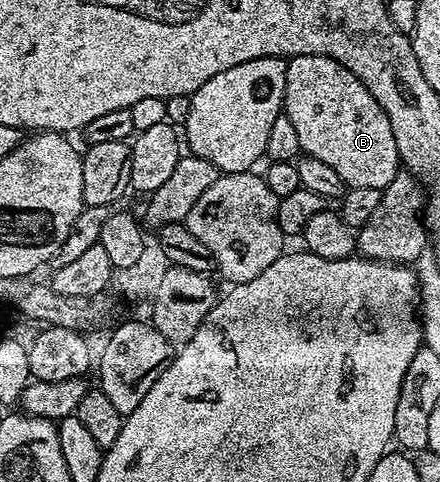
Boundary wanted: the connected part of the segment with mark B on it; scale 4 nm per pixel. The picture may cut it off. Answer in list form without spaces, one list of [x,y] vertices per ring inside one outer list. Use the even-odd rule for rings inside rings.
[[[295,56],[286,63],[285,69],[287,86],[283,114],[291,118],[295,125],[302,153],[319,158],[319,162],[327,162],[327,166],[331,166],[331,170],[335,170],[335,174],[339,174],[348,187],[383,189],[389,185],[402,167],[399,150],[395,146],[395,134],[391,134],[391,122],[387,122],[387,114],[383,114],[379,102],[371,98],[363,82],[359,82],[351,70],[339,66],[339,62],[326,56]]]

